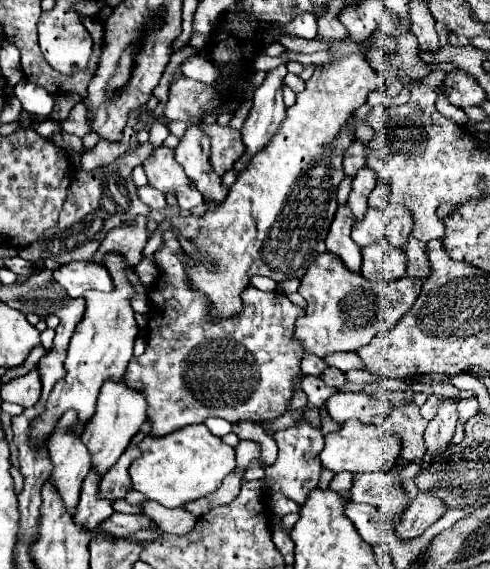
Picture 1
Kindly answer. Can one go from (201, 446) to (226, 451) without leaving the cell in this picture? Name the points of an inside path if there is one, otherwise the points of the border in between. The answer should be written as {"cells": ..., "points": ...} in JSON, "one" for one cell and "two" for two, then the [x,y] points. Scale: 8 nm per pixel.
{"cells":"one","points":[[214,454]]}

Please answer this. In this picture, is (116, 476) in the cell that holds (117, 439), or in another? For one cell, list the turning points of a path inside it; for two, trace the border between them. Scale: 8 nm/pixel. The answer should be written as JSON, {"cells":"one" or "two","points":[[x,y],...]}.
{"cells":"two","points":[[103,475],[109,470],[109,467],[116,464],[117,459],[126,450],[132,438],[141,430],[144,422],[147,421]]}

